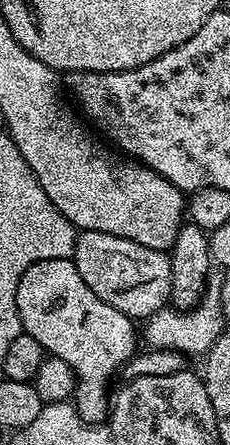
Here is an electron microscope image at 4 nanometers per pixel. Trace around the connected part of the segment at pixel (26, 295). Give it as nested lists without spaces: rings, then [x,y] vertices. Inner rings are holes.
[[[45,259],[33,263],[33,267],[29,267],[25,275],[21,275],[21,283],[17,283],[17,311],[23,324],[23,332],[37,339],[37,343],[41,343],[44,354],[65,359],[65,363],[73,367],[76,379],[73,404],[77,415],[81,415],[81,419],[85,419],[85,423],[90,425],[104,424],[109,417],[107,388],[123,365],[137,353],[136,322],[117,311],[117,307],[109,307],[109,303],[97,299],[85,279],[81,279],[75,262],[71,259]]]

